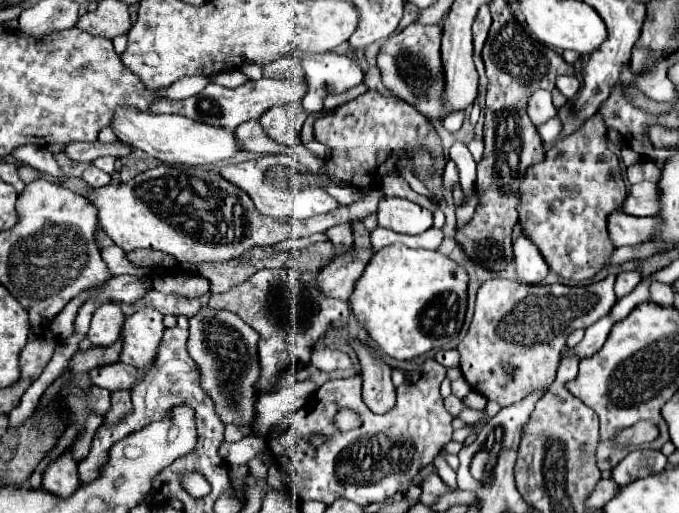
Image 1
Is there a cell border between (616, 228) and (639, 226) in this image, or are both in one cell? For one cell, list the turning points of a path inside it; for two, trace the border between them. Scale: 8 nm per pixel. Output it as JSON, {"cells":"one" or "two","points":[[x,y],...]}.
{"cells":"one","points":[[621,236]]}

